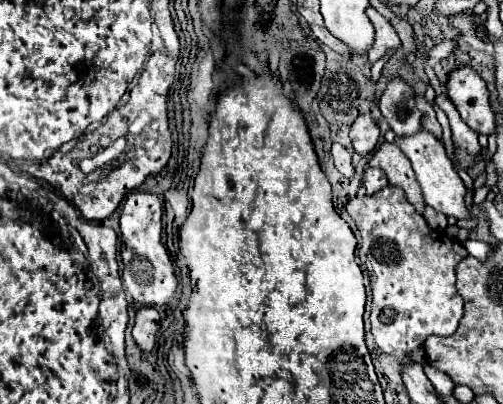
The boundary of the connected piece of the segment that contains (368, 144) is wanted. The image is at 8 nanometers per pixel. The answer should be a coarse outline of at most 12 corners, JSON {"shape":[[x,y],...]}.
{"shape":[[369,115],[355,119],[351,127],[357,155],[373,153],[379,127]]}

